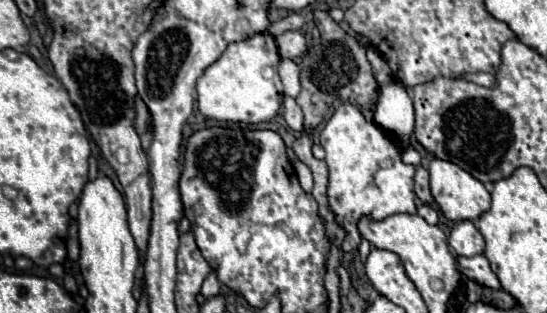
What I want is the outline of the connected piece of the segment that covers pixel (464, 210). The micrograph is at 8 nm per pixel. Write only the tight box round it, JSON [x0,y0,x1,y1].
[430,158,490,222]

